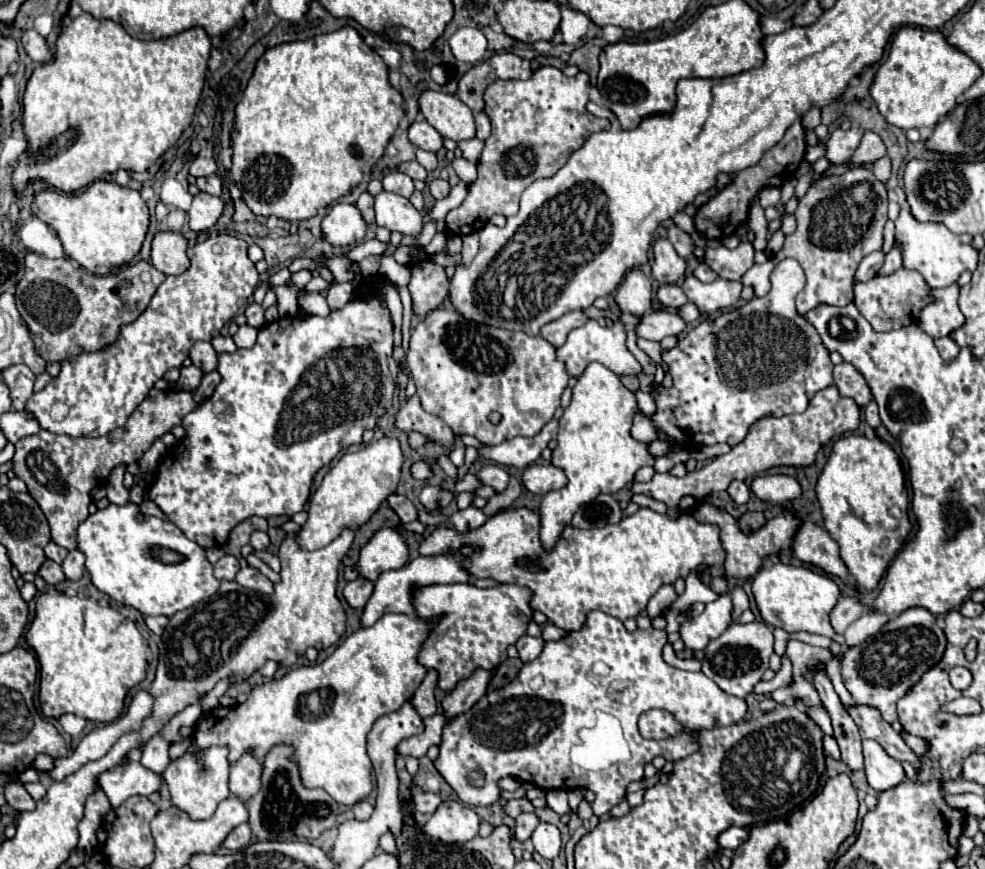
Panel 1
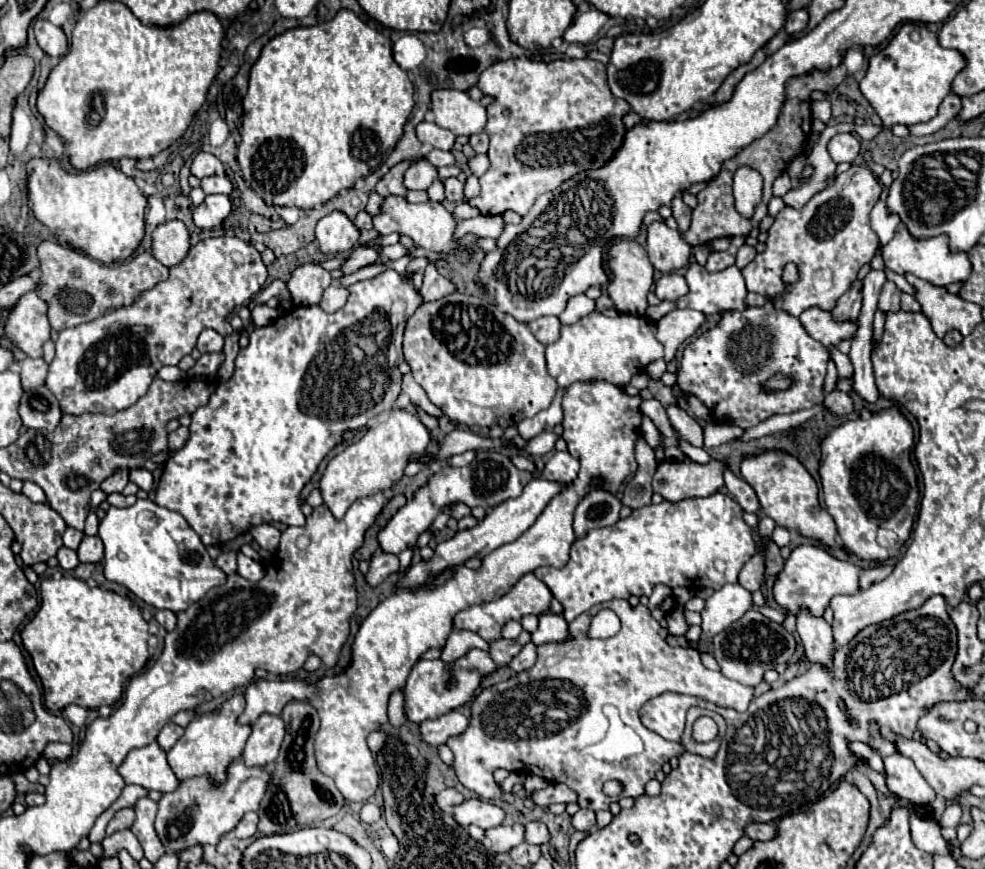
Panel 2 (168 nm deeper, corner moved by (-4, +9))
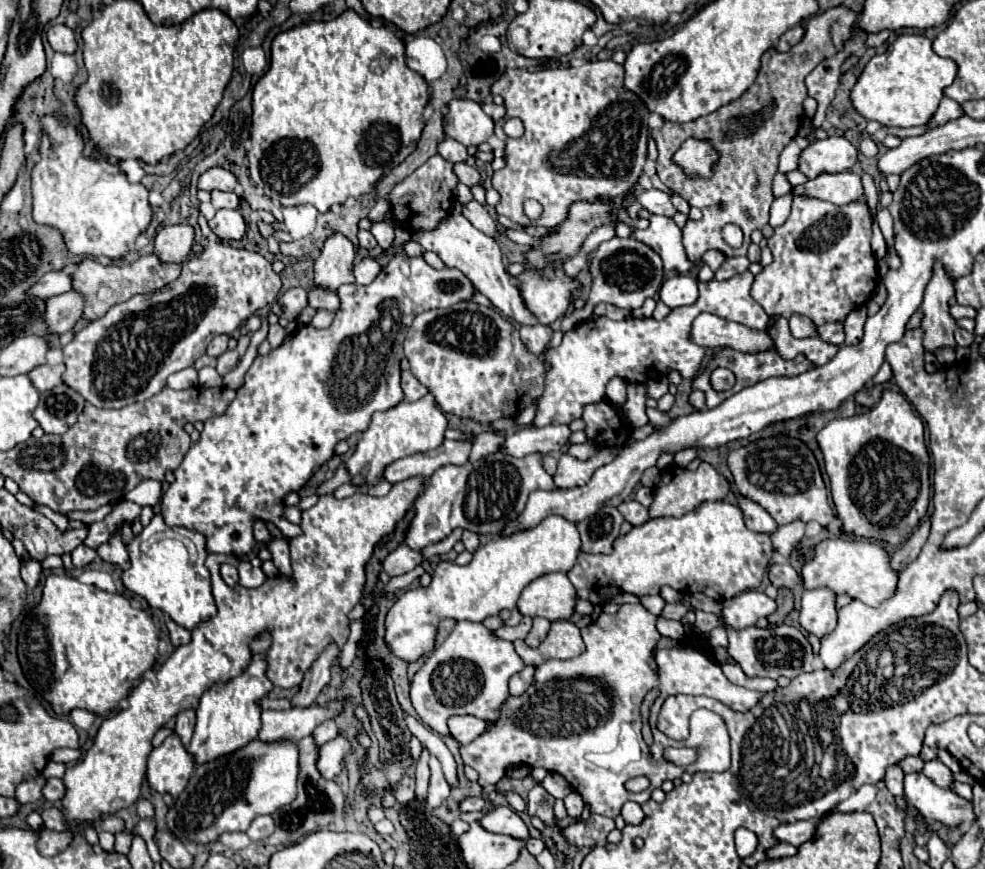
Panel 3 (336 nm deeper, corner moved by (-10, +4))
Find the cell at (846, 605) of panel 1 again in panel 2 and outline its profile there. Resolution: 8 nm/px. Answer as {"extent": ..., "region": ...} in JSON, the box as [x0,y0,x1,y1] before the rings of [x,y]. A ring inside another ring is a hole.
{"extent":[860,563,892,589],"region":[[[882,563],[882,565],[876,565],[876,567],[868,567],[862,571],[860,575],[860,589],[866,589],[878,581],[882,581],[884,577],[888,577],[892,573],[892,565],[890,563]]]}

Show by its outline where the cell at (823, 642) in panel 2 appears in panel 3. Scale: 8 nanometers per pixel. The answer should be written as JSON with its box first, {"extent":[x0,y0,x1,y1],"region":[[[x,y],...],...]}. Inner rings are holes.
{"extent":[800,590,836,638],"region":[[[804,590],[800,602],[800,626],[816,638],[828,636],[836,628],[836,596],[830,590]]]}

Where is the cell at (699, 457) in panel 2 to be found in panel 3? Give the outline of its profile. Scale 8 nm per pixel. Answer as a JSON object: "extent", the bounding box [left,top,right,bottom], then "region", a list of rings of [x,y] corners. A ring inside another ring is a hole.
{"extent":[734,492,776,534],"region":[[[734,492],[734,494],[736,494],[736,500],[738,500],[738,506],[740,506],[742,514],[744,514],[744,524],[750,530],[754,530],[754,532],[766,532],[766,534],[770,534],[770,532],[776,530],[774,518],[760,504],[756,504],[754,500],[750,500],[750,498],[746,498],[746,496],[738,494],[738,492]]]}

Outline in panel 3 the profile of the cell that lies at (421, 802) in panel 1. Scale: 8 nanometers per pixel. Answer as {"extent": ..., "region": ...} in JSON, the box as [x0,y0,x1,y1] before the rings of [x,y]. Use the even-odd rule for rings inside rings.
{"extent":[460,798,486,812],"region":[[[464,798],[460,802],[460,812],[478,812],[486,806],[486,802],[482,798]]]}

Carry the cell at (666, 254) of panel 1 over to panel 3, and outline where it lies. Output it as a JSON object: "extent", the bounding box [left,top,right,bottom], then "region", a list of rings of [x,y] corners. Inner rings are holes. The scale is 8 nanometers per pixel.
{"extent":[634,216,696,274],"region":[[[650,216],[650,226],[646,230],[636,230],[634,238],[650,246],[664,262],[666,272],[686,274],[696,264],[690,262],[682,246],[682,230],[666,216]]]}

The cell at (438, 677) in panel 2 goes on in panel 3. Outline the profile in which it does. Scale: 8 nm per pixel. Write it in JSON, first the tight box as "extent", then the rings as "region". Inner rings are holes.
{"extent":[410,622,524,736],"region":[[[458,622],[454,626],[454,630],[450,632],[450,636],[444,640],[442,646],[438,646],[432,656],[426,660],[426,664],[416,672],[412,686],[410,686],[410,700],[420,716],[420,720],[432,728],[434,732],[446,736],[446,720],[450,716],[464,716],[464,714],[472,714],[490,722],[498,720],[498,712],[500,712],[500,704],[508,698],[508,678],[516,672],[520,672],[524,668],[522,658],[516,654],[512,642],[500,640],[496,636],[492,636],[492,632],[488,628],[484,628],[482,624],[474,624],[474,622]]]}

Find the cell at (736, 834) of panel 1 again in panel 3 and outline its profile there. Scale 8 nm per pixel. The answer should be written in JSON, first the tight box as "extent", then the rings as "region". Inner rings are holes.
{"extent":[772,820,816,846],"region":[[[800,820],[794,824],[780,824],[772,834],[778,842],[788,842],[792,846],[800,846],[812,838],[816,830],[816,820]]]}

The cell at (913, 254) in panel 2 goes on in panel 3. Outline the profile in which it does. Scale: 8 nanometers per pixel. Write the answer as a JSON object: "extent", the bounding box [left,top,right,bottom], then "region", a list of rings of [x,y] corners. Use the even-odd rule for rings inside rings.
{"extent":[922,262,956,352],"region":[[[934,262],[932,278],[924,290],[924,302],[922,302],[922,326],[924,326],[924,348],[928,352],[940,348],[940,346],[952,346],[954,342],[954,328],[956,320],[948,314],[948,300],[954,296],[954,278],[946,270],[942,262]]]}

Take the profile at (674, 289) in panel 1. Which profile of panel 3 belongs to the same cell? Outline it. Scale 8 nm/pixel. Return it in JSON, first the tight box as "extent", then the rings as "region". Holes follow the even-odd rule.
{"extent":[660,276,698,308],"region":[[[672,276],[664,280],[660,290],[660,300],[670,308],[680,308],[696,302],[698,298],[698,286],[696,278],[690,276]]]}

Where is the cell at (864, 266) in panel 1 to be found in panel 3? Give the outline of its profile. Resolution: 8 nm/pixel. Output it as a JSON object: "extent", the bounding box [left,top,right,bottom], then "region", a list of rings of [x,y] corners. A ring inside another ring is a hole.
{"extent":[818,322,844,346],"region":[[[844,322],[822,324],[822,326],[818,326],[818,332],[820,332],[820,338],[826,342],[832,342],[838,346],[844,344]]]}

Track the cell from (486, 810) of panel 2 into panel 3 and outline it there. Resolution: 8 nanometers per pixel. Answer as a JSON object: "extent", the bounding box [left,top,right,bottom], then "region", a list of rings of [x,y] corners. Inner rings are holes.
{"extent":[478,806,528,840],"region":[[[494,806],[478,820],[480,826],[494,834],[508,834],[512,838],[528,840],[528,828],[510,806]]]}

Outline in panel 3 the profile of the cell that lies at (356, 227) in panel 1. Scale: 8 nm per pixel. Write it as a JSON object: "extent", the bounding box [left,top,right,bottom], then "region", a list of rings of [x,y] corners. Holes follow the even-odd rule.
{"extent":[314,232,354,290],"region":[[[340,232],[326,238],[320,256],[314,264],[314,284],[336,290],[342,284],[354,282],[352,272],[354,244]]]}

